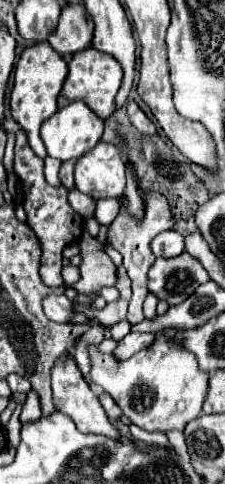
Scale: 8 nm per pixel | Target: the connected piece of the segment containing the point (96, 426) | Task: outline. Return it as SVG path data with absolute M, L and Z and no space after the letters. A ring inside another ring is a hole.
M71 355L65 357L63 361L57 361L57 365L53 369L53 403L55 403L57 411L61 411L61 413L65 413L67 417L73 419L73 423L77 425L79 431L83 431L83 433L95 433L95 435L105 435L105 437L111 437L115 441L121 439L121 433L109 423L107 413L103 411L97 395L83 381L83 375L77 369L75 359Z

